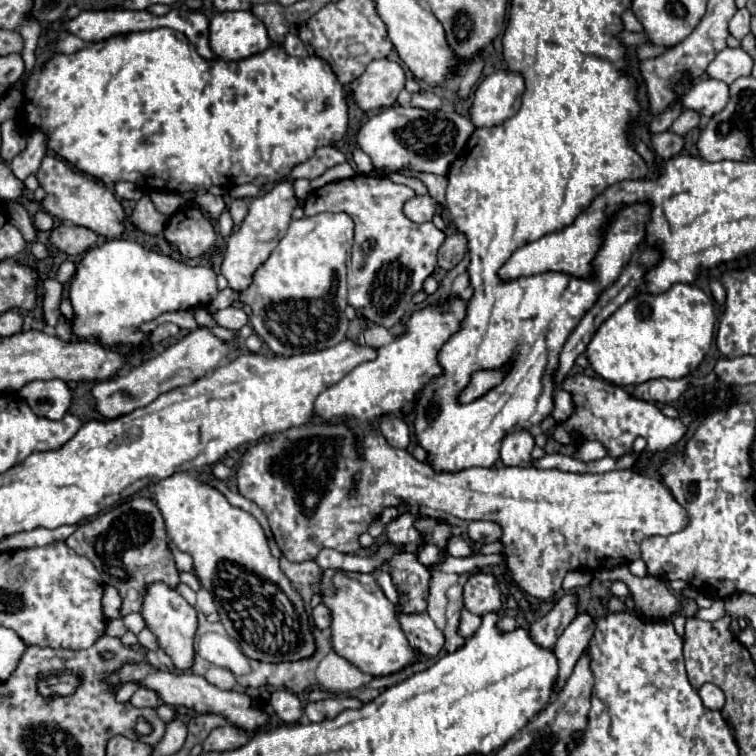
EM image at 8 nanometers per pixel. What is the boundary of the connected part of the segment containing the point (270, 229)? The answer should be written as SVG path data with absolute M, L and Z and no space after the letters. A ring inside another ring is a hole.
M288 180L280 182L274 190L270 190L268 194L250 202L248 216L244 218L240 230L228 238L226 252L222 258L222 274L226 276L226 280L230 282L230 288L234 292L242 292L252 284L258 268L268 260L272 250L278 246L280 238L284 238L296 204L298 204L298 200L294 196L292 182L288 182Z

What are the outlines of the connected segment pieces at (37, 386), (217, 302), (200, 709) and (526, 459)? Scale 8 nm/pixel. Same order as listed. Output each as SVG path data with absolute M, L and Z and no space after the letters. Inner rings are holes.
M64 380L30 382L20 390L20 396L28 402L28 406L32 406L34 414L50 420L60 420L72 404L72 394Z
M230 288L218 292L218 296L212 300L212 304L207 306L206 310L210 315L213 315L220 308L228 308L228 304L230 304Z
M142 660L142 662L124 662L118 670L110 672L104 680L106 680L106 686L108 686L110 692L118 692L124 684L134 682L138 686L154 690L170 706L186 706L186 708L196 710L198 714L206 714L206 712L222 714L226 720L230 720L232 724L236 724L238 728L242 728L246 732L254 732L260 726L268 724L268 714L264 716L260 708L252 706L254 702L252 702L252 698L248 694L234 692L234 690L220 690L214 684L210 684L204 676L196 676L192 672L174 674L174 672L168 672L168 670L154 668L148 660Z
M528 430L512 432L502 442L500 460L506 466L532 466L532 456L530 456L532 448L534 448L534 438Z

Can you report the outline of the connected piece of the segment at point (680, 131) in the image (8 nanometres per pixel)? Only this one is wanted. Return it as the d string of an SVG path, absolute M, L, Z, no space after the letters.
M684 110L684 112L672 122L670 130L672 130L674 134L678 134L678 136L684 136L688 130L696 128L698 122L700 122L700 114L696 114L696 112L692 112L692 110Z

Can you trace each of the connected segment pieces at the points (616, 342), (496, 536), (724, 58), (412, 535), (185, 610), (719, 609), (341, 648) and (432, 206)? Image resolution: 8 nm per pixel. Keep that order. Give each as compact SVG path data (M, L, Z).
M674 284L668 292L658 294L652 298L652 294L644 296L632 296L624 306L620 306L592 336L586 358L596 374L600 374L606 382L616 386L638 386L648 380L656 378L682 378L694 372L700 362L704 360L712 340L714 340L714 306L712 300L696 286L692 284Z
M470 522L468 524L468 536L472 542L480 542L480 544L490 544L490 542L496 542L500 540L502 536L502 530L496 522Z
M724 48L716 58L708 64L706 74L714 80L722 80L732 84L740 76L750 76L754 60L742 48Z
M402 514L396 520L392 520L386 526L386 536L390 542L398 544L398 546L414 546L416 542L420 542L422 532L414 526L416 520L420 520L420 514Z
M152 582L146 588L144 604L140 610L146 628L158 638L160 648L172 658L178 670L188 670L194 660L194 632L196 632L196 610L190 606L176 590L168 588L164 582Z
M714 600L714 604L710 608L698 608L696 612L696 618L702 618L702 620L720 620L724 616L724 604L722 600Z
M336 572L334 588L334 600L324 600L324 604L332 610L332 646L336 654L370 676L396 674L418 658L418 652L410 648L400 628L396 608L388 602L388 598L384 598L384 592L372 576L362 574L362 578L358 578Z
M426 194L426 196L414 196L404 204L404 214L412 222L428 222L432 220L436 210L436 202Z

